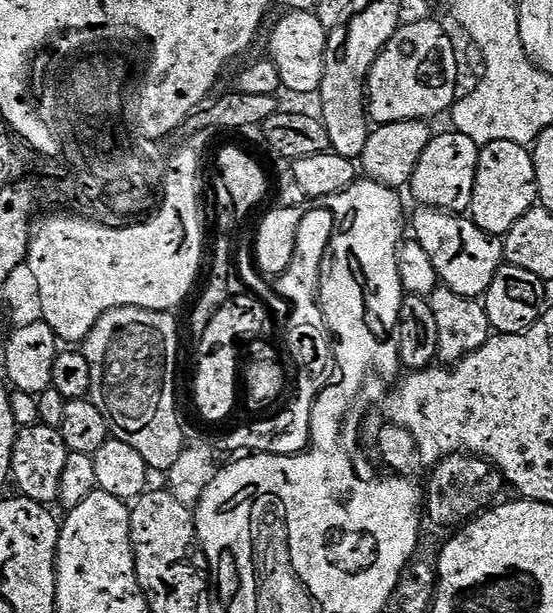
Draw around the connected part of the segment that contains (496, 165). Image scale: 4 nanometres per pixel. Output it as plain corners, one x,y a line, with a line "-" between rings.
496,140
495,143
480,147
473,199
468,213
484,234
503,236
528,210
533,209
537,201
537,177
533,156
526,147
508,140

